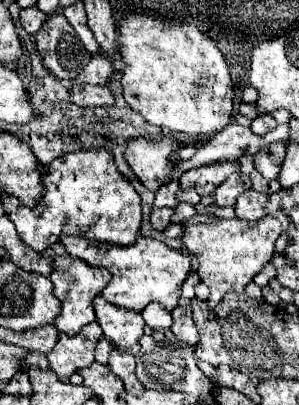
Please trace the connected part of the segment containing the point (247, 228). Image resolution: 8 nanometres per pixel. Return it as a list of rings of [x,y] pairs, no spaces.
[[[194,215],[182,223],[184,247],[198,259],[198,277],[210,287],[208,307],[216,307],[224,293],[232,289],[244,291],[256,273],[270,263],[274,255],[274,243],[282,233],[282,225],[274,217],[262,217],[256,223],[240,219],[216,219],[208,215]]]

